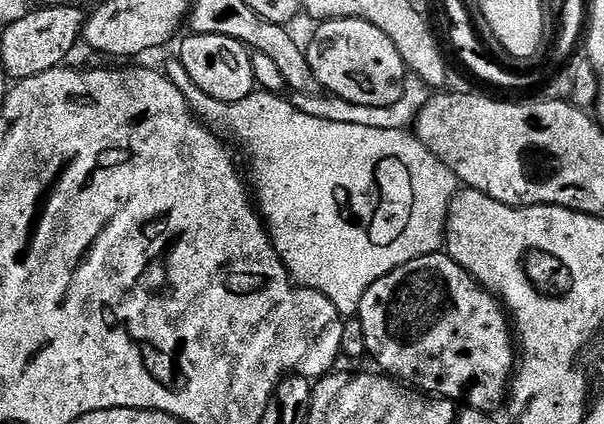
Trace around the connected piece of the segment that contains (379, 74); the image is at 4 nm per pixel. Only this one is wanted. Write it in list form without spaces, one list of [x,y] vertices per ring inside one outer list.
[[[356,18],[324,20],[315,28],[318,29],[315,30],[310,44],[308,43],[306,57],[312,66],[312,74],[316,74],[319,85],[331,97],[360,106],[392,106],[392,102],[400,102],[400,94],[404,94],[408,69],[400,58],[400,50],[392,46],[392,38],[388,38],[384,30],[376,30],[372,22]]]

